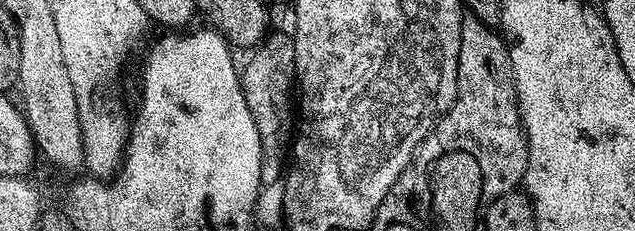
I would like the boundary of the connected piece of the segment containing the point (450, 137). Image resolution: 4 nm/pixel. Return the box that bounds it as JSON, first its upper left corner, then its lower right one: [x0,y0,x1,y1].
[429,16,528,187]

